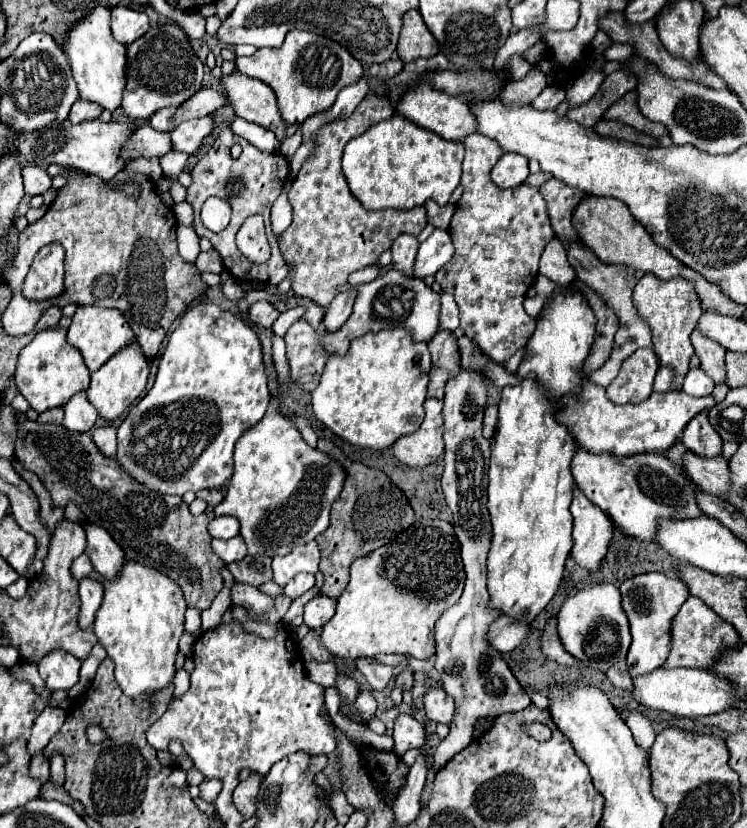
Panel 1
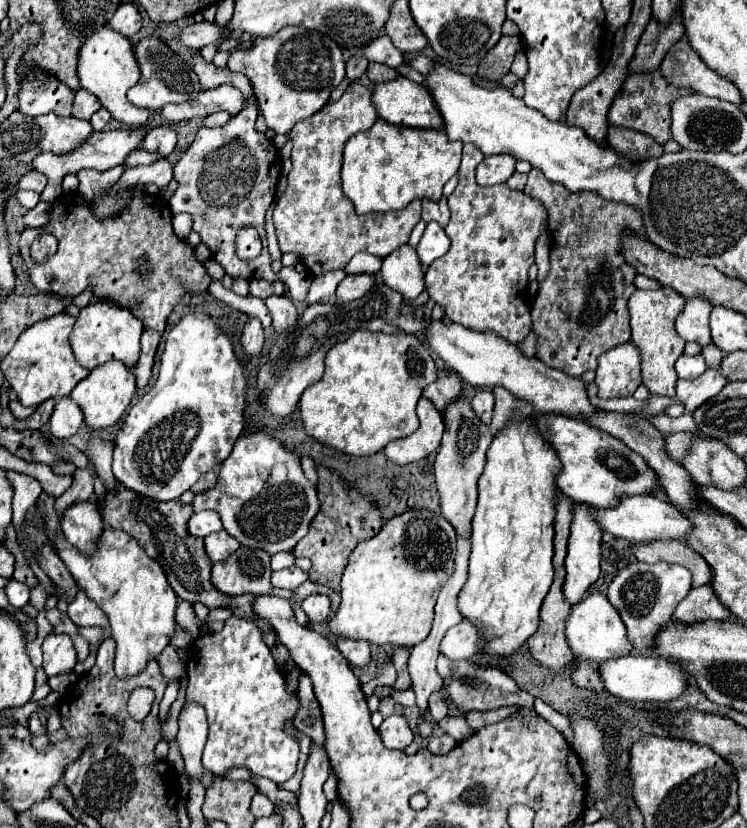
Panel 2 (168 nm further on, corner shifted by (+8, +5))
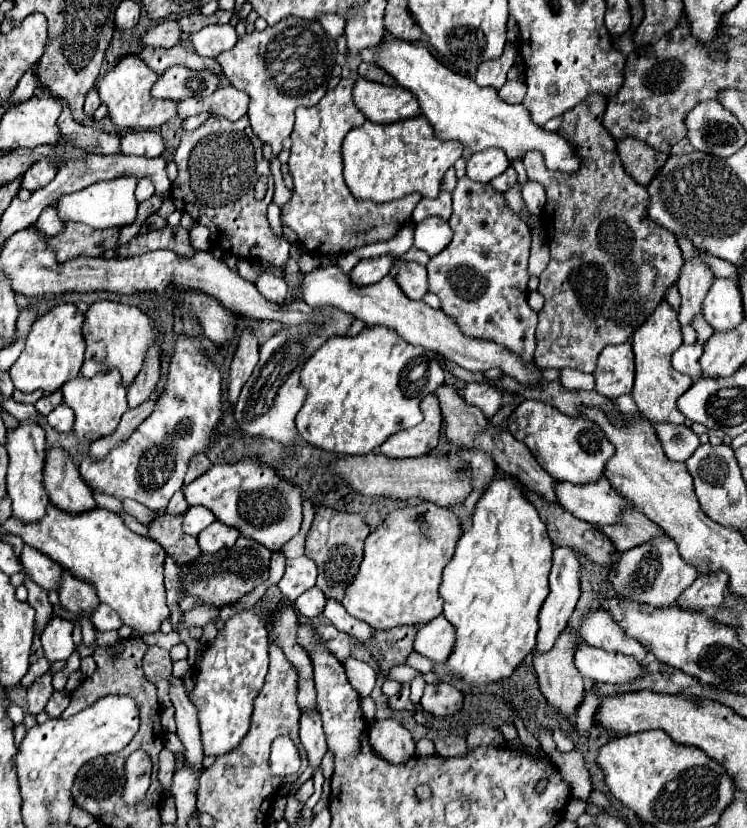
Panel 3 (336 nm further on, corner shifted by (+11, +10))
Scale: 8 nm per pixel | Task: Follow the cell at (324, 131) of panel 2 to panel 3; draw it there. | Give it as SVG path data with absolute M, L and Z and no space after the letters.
M340 79L340 83L330 89L318 105L298 107L296 125L292 131L292 149L290 149L290 175L294 177L294 189L290 201L282 207L282 225L290 227L298 235L298 243L316 257L336 257L346 255L348 251L378 243L390 241L410 221L416 203L422 199L420 193L412 193L404 199L390 203L372 203L356 201L342 177L342 155L340 143L352 127L360 127L366 117L356 109L352 99L354 79Z

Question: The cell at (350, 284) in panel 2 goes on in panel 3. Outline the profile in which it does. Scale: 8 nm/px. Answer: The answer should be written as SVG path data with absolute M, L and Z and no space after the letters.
M382 255L382 257L372 257L372 259L362 259L352 271L350 271L350 279L354 285L366 287L366 285L374 285L378 283L382 277L386 277L392 269L392 255Z

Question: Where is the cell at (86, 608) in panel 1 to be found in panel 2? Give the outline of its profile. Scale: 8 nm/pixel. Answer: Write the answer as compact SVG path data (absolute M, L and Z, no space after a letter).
M79 590L75 600L69 604L67 614L77 626L101 626L101 628L109 626L105 612L93 600L89 600L83 590Z

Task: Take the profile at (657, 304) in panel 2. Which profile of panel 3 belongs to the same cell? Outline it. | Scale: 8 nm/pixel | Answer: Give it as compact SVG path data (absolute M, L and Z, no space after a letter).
M662 301L650 313L648 321L644 321L644 325L640 325L640 329L636 329L636 333L632 335L632 349L636 357L636 381L634 381L632 393L640 413L650 423L668 421L668 423L680 425L686 421L686 417L678 411L676 401L692 385L692 379L672 369L672 363L670 363L670 355L682 345L682 327L676 315L678 313L674 311L674 307L668 301Z

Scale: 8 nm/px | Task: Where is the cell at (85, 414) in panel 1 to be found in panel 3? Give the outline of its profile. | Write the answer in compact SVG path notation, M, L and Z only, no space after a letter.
M60 403L48 417L48 425L56 431L70 431L74 427L74 411L66 405L66 403Z

